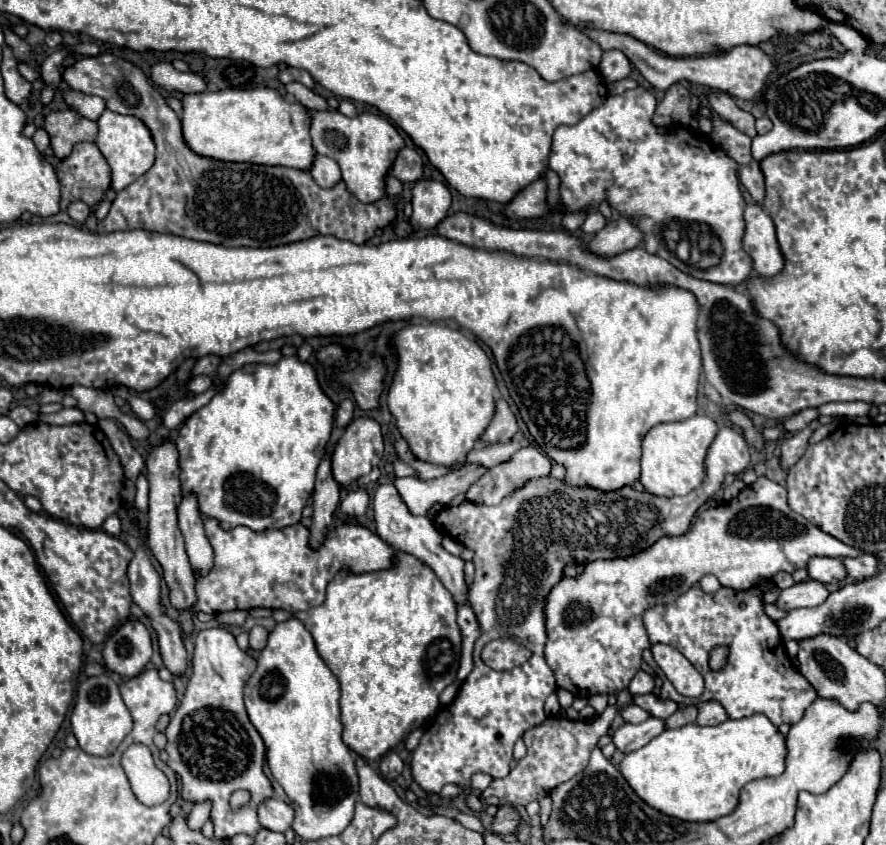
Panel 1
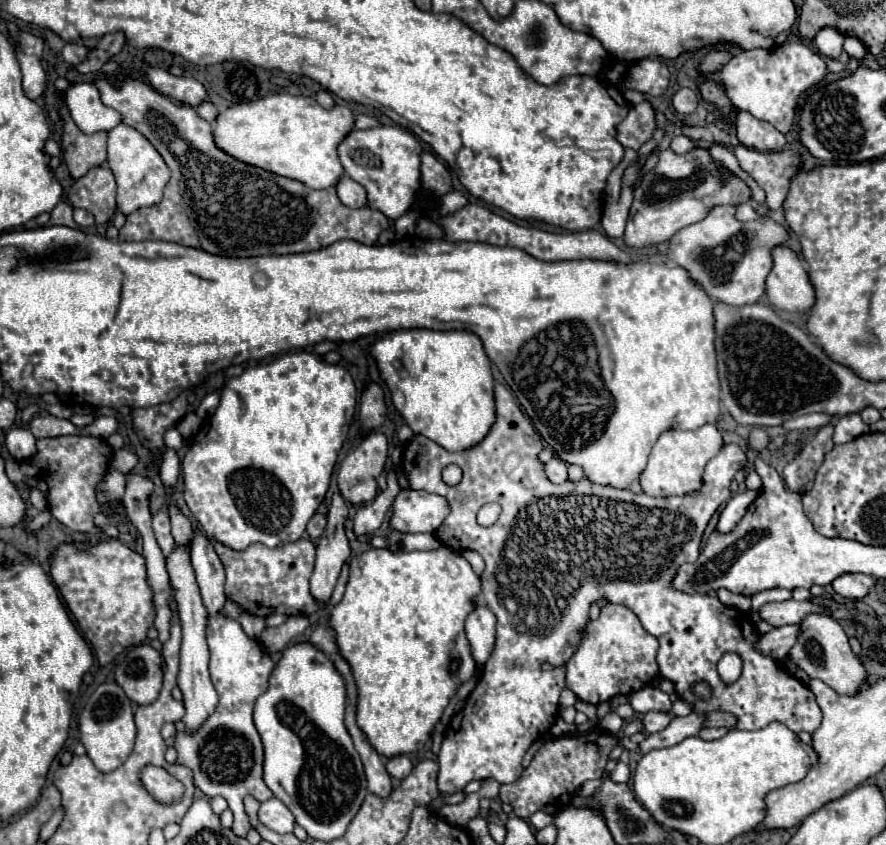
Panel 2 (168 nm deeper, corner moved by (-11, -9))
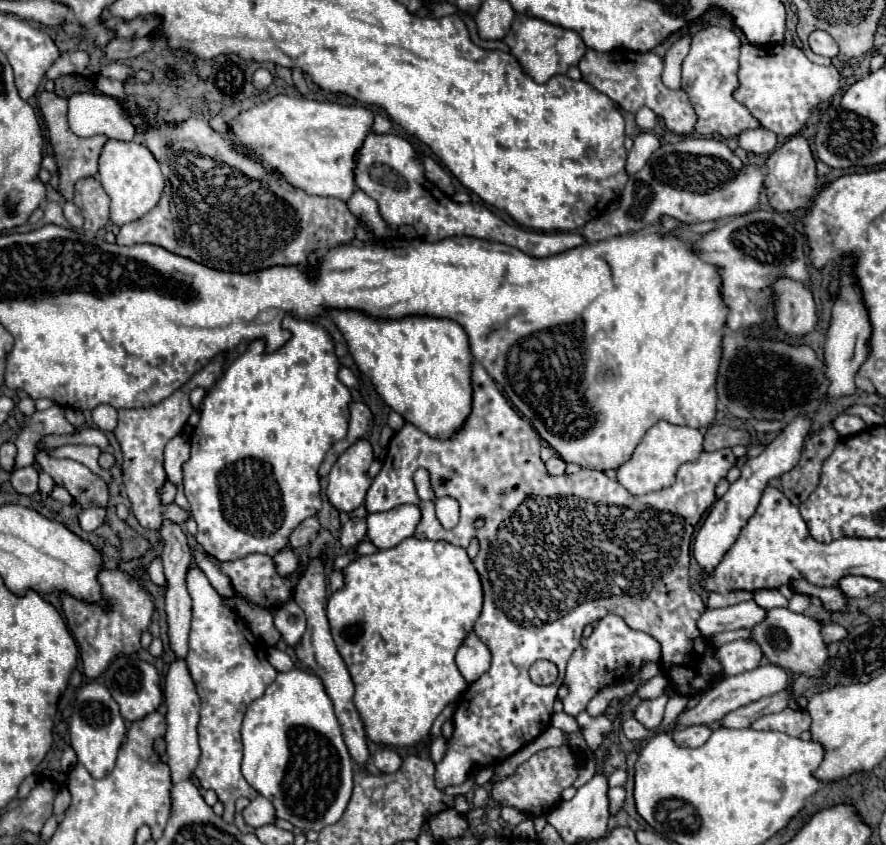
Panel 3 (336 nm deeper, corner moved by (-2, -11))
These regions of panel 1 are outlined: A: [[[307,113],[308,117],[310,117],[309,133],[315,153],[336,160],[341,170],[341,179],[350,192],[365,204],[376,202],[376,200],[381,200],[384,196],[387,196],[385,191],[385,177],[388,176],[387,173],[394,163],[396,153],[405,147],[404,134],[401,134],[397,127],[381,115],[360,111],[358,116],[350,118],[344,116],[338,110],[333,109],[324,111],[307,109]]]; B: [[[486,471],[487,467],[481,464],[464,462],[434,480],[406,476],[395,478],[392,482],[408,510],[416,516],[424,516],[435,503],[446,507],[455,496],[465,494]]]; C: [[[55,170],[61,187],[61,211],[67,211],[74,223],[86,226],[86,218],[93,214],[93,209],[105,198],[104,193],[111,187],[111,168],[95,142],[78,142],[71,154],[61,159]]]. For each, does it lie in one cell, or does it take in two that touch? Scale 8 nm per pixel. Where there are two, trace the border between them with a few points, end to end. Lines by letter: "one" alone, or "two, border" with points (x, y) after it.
A: one
B: one
C: two, border (93, 208), (79, 200), (70, 203), (66, 208), (67, 210)

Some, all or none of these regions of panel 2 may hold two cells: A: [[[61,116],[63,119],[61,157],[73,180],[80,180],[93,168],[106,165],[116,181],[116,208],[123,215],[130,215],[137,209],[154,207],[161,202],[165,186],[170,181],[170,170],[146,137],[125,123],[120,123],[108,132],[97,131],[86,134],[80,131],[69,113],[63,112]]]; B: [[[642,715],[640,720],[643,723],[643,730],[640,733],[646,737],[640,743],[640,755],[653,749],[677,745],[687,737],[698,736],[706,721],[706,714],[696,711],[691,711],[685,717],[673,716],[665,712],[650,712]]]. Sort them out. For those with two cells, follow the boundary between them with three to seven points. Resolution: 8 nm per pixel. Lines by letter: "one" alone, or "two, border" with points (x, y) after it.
A: two, border (108, 132), (105, 147), (105, 164)
B: two, border (672, 715), (669, 722), (661, 730), (646, 735)

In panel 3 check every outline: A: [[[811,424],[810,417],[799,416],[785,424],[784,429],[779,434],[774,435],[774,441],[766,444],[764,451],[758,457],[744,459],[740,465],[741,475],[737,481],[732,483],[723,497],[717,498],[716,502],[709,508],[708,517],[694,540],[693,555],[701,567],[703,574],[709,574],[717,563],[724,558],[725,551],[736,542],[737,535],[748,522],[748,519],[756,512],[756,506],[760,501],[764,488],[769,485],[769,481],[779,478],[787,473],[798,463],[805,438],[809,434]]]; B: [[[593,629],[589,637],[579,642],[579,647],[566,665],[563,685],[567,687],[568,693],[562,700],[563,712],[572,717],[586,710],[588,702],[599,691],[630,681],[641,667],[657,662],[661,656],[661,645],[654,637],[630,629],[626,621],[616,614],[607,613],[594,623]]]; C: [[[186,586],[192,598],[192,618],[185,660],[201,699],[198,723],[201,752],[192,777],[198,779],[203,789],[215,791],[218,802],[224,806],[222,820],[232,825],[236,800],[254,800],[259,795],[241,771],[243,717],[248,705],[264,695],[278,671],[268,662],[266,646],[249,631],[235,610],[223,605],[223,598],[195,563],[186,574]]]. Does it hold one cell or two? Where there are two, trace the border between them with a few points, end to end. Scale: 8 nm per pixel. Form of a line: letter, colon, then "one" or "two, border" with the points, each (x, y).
A: one
B: one
C: one

